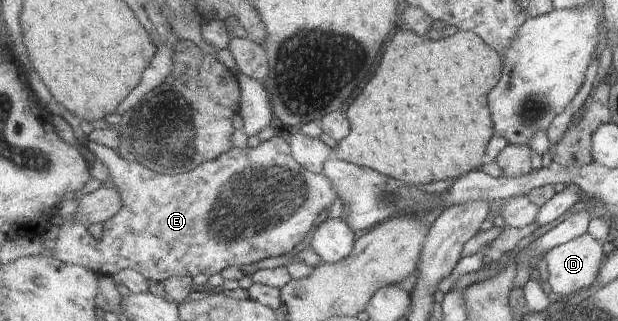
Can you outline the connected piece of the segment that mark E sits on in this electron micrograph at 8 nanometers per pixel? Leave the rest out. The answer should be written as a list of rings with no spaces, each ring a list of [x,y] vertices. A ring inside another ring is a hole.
[[[277,136],[272,137],[270,140],[261,142],[256,147],[235,147],[230,149],[227,153],[224,153],[219,159],[215,159],[215,161],[206,161],[205,163],[199,164],[195,169],[178,173],[177,175],[161,173],[159,169],[151,170],[151,167],[147,165],[147,161],[143,161],[143,157],[135,159],[135,161],[130,161],[128,157],[120,151],[107,148],[91,140],[87,140],[86,142],[86,147],[108,168],[110,175],[109,183],[114,185],[115,189],[118,189],[119,193],[121,193],[123,207],[121,207],[121,211],[119,211],[113,219],[103,224],[101,239],[95,239],[95,237],[89,233],[89,229],[87,229],[85,223],[77,223],[77,221],[62,222],[59,228],[59,235],[56,239],[56,254],[53,254],[53,256],[63,262],[89,268],[91,271],[98,273],[99,276],[114,276],[126,269],[134,269],[142,273],[146,278],[164,284],[165,280],[169,280],[170,277],[195,277],[195,275],[199,275],[199,273],[211,277],[211,275],[215,275],[215,273],[221,273],[221,271],[227,269],[227,267],[243,267],[252,265],[253,263],[259,263],[259,261],[263,261],[263,259],[266,258],[269,259],[269,257],[279,257],[286,253],[291,253],[291,251],[305,239],[307,233],[311,233],[313,223],[317,223],[317,217],[319,217],[323,211],[331,209],[333,203],[335,203],[335,199],[338,197],[334,185],[327,179],[325,174],[317,175],[311,170],[305,169],[297,159],[295,159],[289,144],[288,136],[284,136],[283,138]]]

